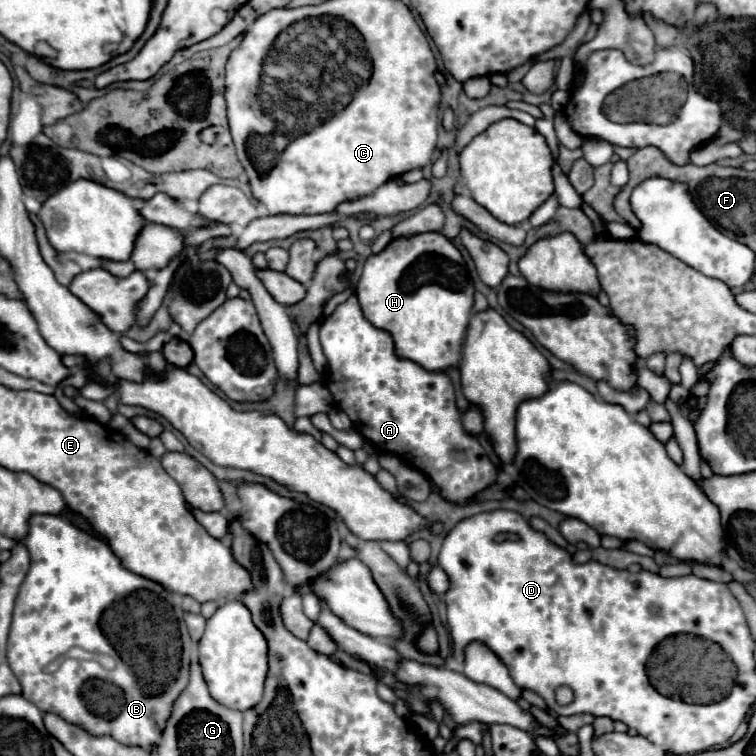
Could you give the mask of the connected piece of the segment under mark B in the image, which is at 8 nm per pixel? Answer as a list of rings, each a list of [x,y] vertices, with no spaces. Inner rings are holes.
[[[43,514],[43,516],[33,516],[29,522],[29,534],[25,538],[25,546],[29,550],[29,554],[33,552],[33,562],[31,568],[21,584],[19,596],[15,600],[15,610],[13,610],[13,624],[11,624],[11,632],[9,632],[9,646],[7,646],[7,658],[9,658],[9,666],[13,670],[13,674],[17,676],[17,680],[23,686],[23,696],[33,702],[35,706],[39,706],[41,712],[55,712],[61,718],[65,718],[71,724],[77,724],[81,728],[85,728],[89,734],[109,734],[113,736],[117,742],[121,744],[131,744],[131,746],[143,746],[147,750],[151,750],[151,746],[155,742],[159,742],[159,734],[171,714],[171,702],[175,702],[175,698],[179,696],[179,692],[187,686],[189,680],[189,662],[193,656],[193,642],[189,638],[185,620],[183,620],[183,608],[179,606],[181,600],[177,594],[171,594],[169,590],[165,590],[159,582],[153,582],[149,578],[143,578],[131,570],[125,570],[121,560],[111,551],[109,545],[102,539],[93,534],[85,534],[83,530],[79,530],[77,526],[73,526],[69,522],[67,516],[51,516],[51,514]],[[75,648],[85,650],[93,656],[89,656],[87,660],[83,658],[71,658],[69,652],[73,652]],[[97,656],[105,658],[109,656],[111,660],[115,660],[113,668],[103,668],[101,662],[97,662]]]

